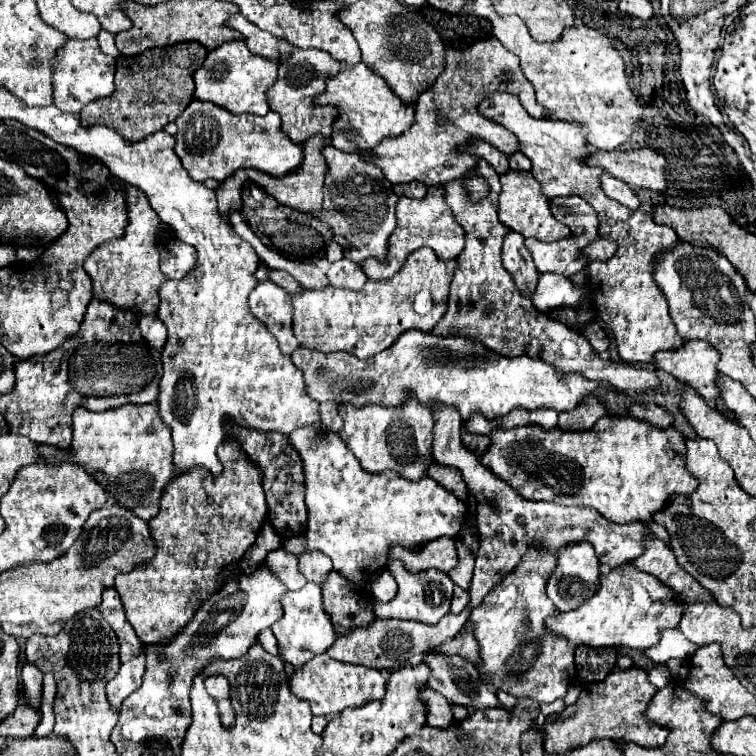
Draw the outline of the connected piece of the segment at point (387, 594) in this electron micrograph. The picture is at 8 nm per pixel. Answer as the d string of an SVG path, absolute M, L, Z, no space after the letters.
M379 570L371 584L371 592L379 602L387 603L397 594L397 583L389 570Z

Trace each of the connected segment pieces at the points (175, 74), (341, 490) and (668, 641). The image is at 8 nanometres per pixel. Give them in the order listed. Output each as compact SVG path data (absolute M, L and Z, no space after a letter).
M181 42L165 48L151 48L137 56L119 56L117 58L117 72L115 72L115 92L103 100L95 100L87 104L81 110L81 124L83 126L95 126L103 124L107 128L113 128L117 134L121 134L127 142L143 140L143 136L149 136L153 132L163 130L169 122L175 122L175 118L187 108L187 104L193 98L193 80L191 72L203 64L207 56L207 48L199 42Z
M323 424L303 426L291 432L289 444L293 450L299 452L303 460L303 472L305 472L305 504L307 504L307 546L305 552L319 550L325 556L333 560L333 570L341 574L351 584L361 584L371 578L373 572L387 566L387 548L393 544L401 546L419 546L429 540L435 540L443 534L457 536L461 530L461 524L467 514L467 506L457 500L449 490L439 486L433 478L423 478L417 482L403 480L397 472L381 472L371 474L365 472L359 464L359 460L349 452L347 444L341 440L339 434L331 432L329 428L323 428Z
M665 628L661 630L661 640L657 646L647 648L645 656L653 662L665 664L671 658L687 658L695 652L695 646L685 640L685 636L677 628Z

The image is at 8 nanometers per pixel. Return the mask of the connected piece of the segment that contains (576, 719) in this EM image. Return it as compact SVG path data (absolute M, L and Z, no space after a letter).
M627 668L627 670L613 670L607 680L589 684L581 690L581 702L567 706L561 714L551 714L545 718L545 724L539 726L543 734L543 748L547 754L563 754L575 748L581 748L597 738L609 740L625 740L635 742L643 748L661 746L667 738L667 730L661 726L653 726L643 718L647 704L657 688L647 680L647 672L643 668Z

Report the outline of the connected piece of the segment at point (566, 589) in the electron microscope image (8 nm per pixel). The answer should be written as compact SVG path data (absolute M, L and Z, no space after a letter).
M575 542L561 548L557 566L547 580L547 596L553 600L559 612L567 612L567 610L575 610L577 606L581 606L581 602L589 600L599 590L599 584L601 584L599 562L597 562L595 550L591 548L589 542Z

